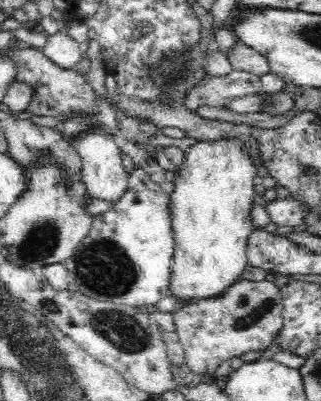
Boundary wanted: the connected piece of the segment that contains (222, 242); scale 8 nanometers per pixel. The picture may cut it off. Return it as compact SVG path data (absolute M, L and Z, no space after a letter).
M239 138L225 140L199 140L185 148L185 162L176 170L174 189L170 194L172 229L174 232L174 255L169 295L177 299L177 306L206 300L221 295L230 285L241 279L248 265L246 248L249 235L254 231L251 219L253 206L253 177L257 166L249 153L243 150L244 141Z

